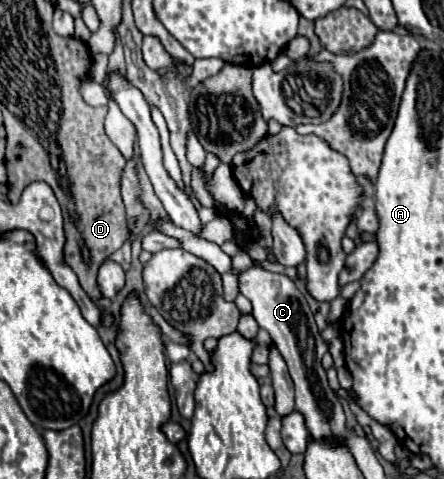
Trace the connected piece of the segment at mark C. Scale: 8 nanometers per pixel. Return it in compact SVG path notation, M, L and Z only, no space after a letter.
M252 266L244 274L240 274L240 292L252 302L252 316L256 318L258 326L272 336L272 342L288 364L290 376L296 386L296 410L302 412L302 416L306 418L310 436L344 440L346 418L342 412L342 404L336 392L328 386L326 370L320 364L322 356L328 352L328 342L322 340L306 298L288 276L272 274L258 266Z

